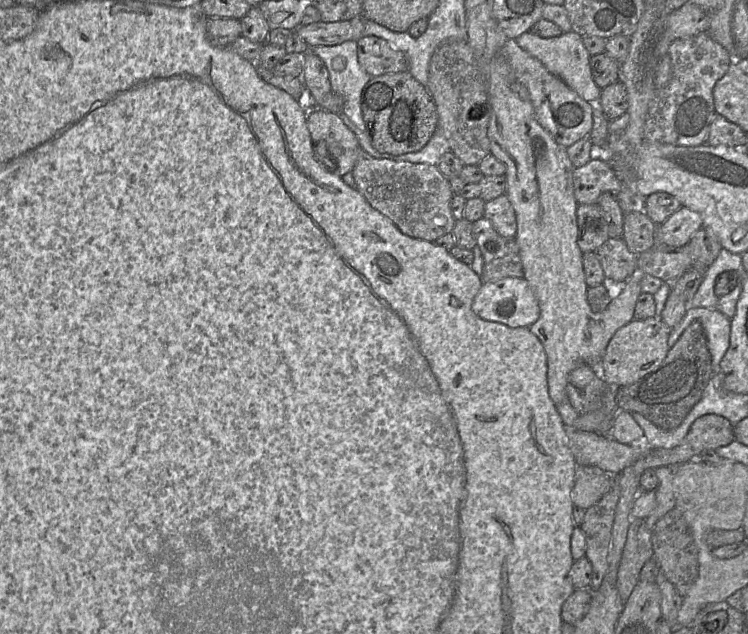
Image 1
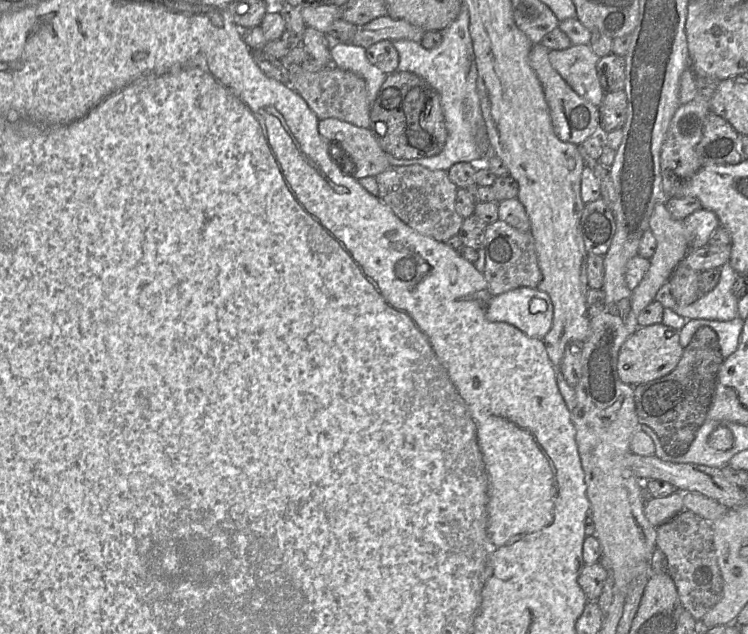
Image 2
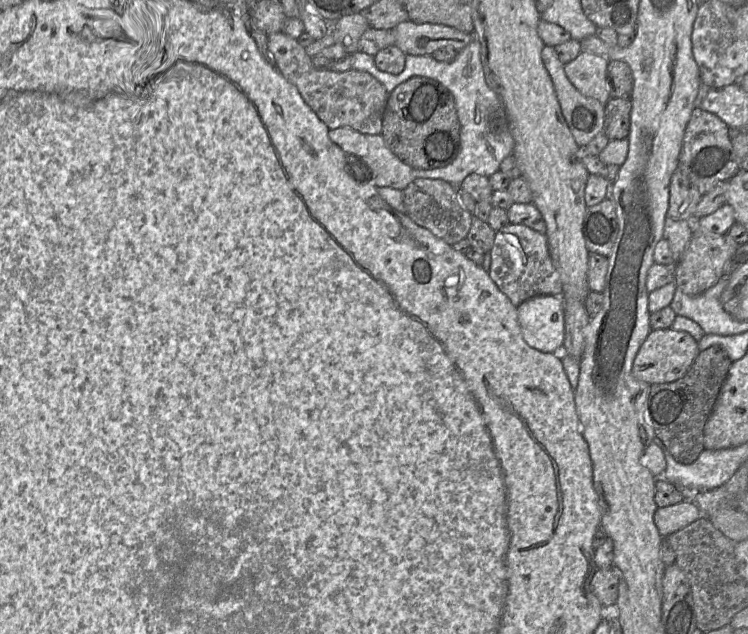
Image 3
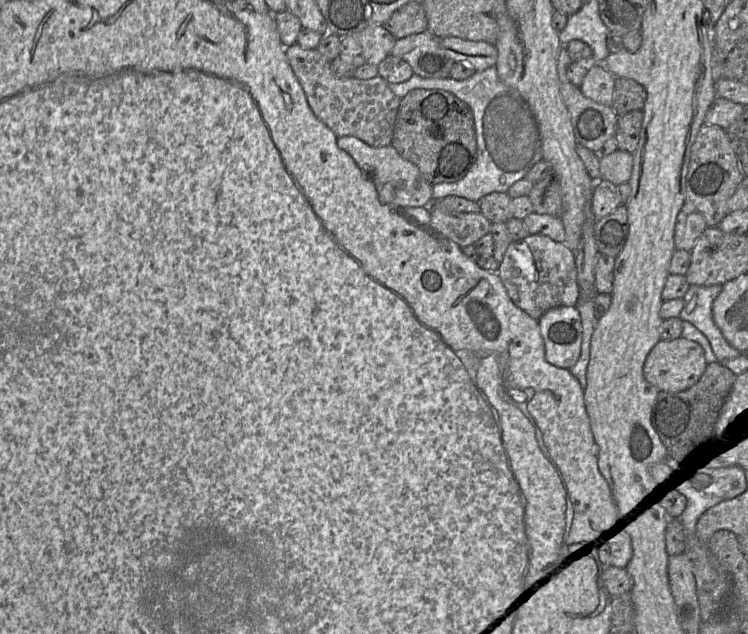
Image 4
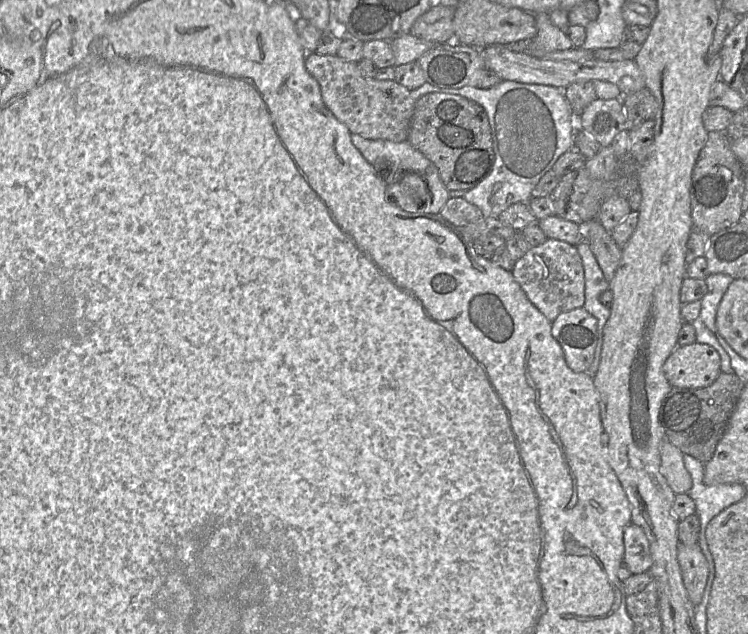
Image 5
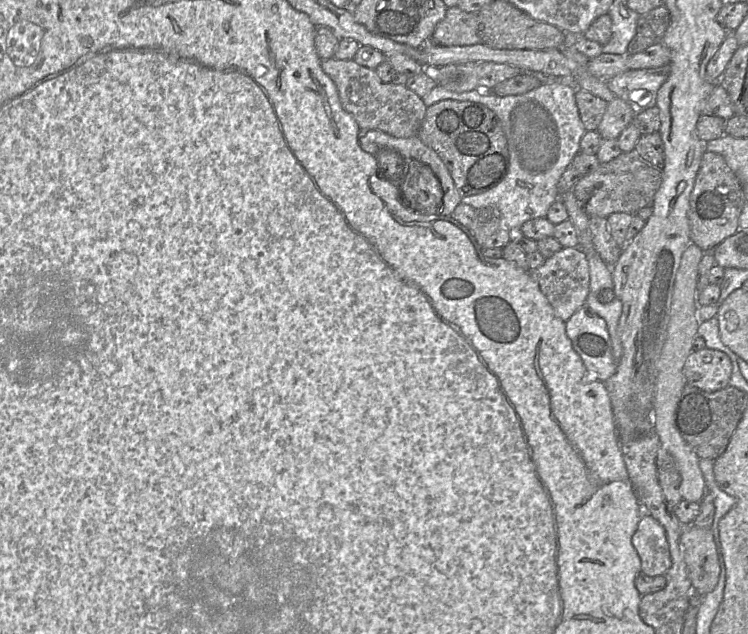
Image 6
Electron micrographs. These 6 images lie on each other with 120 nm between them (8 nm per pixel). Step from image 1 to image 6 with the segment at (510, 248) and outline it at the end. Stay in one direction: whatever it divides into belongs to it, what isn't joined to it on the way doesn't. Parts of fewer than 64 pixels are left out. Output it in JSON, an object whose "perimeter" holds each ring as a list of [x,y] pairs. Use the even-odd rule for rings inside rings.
{"perimeter":[[[563,247],[546,259],[541,267],[529,270],[529,274],[538,283],[555,314],[563,321],[566,322],[577,310],[585,306],[589,294],[590,274],[586,254],[580,247]]]}

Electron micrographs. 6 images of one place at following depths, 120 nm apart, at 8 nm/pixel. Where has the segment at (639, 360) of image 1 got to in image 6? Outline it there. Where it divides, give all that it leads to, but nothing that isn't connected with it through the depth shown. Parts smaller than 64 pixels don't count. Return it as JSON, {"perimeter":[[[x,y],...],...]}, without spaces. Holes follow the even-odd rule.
{"perimeter":[[[709,348],[691,352],[683,367],[687,385],[707,392],[727,387],[731,373],[732,364],[729,356]]]}

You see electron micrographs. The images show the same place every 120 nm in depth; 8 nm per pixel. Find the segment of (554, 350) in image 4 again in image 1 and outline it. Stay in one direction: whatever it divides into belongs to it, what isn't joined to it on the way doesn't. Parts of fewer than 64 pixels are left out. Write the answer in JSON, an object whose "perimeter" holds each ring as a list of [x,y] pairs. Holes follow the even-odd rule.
{"perimeter":[[[524,278],[483,282],[472,308],[480,318],[509,327],[530,327],[540,316],[538,300]]]}

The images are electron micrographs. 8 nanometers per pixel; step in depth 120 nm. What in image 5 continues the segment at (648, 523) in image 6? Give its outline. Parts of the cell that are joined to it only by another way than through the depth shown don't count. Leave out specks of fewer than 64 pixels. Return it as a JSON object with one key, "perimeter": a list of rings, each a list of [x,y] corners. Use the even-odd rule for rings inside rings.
{"perimeter":[[[631,523],[625,527],[623,541],[624,566],[632,574],[649,572],[652,559],[644,531],[638,525]]]}

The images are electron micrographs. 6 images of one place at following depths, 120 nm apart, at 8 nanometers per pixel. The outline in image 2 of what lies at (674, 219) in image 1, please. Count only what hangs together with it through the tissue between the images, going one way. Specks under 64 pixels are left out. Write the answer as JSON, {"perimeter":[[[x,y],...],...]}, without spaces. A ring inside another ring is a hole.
{"perimeter":[[[704,208],[696,210],[682,221],[690,249],[707,245],[710,235],[720,226],[716,214]]]}

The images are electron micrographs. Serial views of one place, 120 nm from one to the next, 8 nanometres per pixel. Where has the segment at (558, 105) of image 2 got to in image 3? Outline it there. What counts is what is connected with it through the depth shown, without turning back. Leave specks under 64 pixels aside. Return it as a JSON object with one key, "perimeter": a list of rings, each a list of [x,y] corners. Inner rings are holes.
{"perimeter":[[[545,45],[541,57],[559,101],[562,114],[576,141],[586,147],[597,135],[603,133],[605,105],[581,94],[567,78],[564,64],[554,47]]]}

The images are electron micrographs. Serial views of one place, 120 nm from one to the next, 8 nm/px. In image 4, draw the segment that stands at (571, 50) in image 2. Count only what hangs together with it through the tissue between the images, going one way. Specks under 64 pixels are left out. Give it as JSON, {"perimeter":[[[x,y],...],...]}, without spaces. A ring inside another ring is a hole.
{"perimeter":[[[594,62],[586,73],[579,89],[588,98],[605,105],[612,105],[615,76],[603,65]]]}

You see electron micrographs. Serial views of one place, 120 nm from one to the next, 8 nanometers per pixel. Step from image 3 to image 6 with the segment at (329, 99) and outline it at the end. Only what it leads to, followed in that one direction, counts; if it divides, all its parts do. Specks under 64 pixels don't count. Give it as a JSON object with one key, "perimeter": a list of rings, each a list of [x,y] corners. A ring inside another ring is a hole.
{"perimeter":[[[333,57],[321,60],[321,68],[335,84],[342,107],[355,119],[360,130],[378,130],[396,138],[417,136],[427,107],[413,91],[403,85],[383,83],[375,73],[375,70],[359,65],[353,59],[339,60]]]}

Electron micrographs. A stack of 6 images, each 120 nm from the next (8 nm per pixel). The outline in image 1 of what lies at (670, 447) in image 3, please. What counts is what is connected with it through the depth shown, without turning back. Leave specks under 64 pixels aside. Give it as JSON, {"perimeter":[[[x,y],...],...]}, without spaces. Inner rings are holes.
{"perimeter":[[[692,323],[675,343],[676,331],[667,340],[669,351],[661,364],[633,384],[616,389],[619,410],[639,413],[664,431],[676,429],[701,400],[712,374],[711,355],[702,325]]]}

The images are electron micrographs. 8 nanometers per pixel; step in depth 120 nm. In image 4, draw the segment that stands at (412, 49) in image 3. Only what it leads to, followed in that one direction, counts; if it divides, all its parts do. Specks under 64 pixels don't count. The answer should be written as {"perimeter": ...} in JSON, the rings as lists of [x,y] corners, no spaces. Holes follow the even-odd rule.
{"perimeter":[[[454,36],[439,37],[438,40],[441,46],[446,49],[474,56],[474,58],[467,58],[467,61],[461,61],[467,68],[483,71],[496,65],[498,51],[492,43],[471,41]]]}

